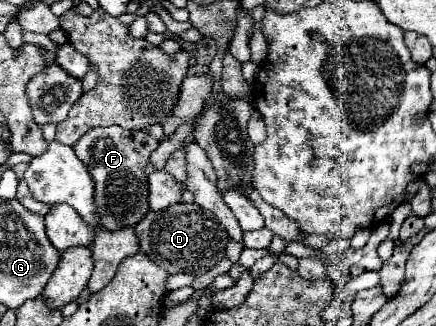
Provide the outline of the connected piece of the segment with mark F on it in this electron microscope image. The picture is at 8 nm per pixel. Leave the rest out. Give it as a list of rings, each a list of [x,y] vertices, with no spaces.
[[[119,125],[93,127],[79,143],[75,143],[75,155],[85,163],[95,181],[95,203],[101,217],[103,229],[121,229],[127,225],[137,225],[147,207],[147,175],[143,167],[149,163],[151,151],[159,145],[155,137],[147,131],[129,131]]]

